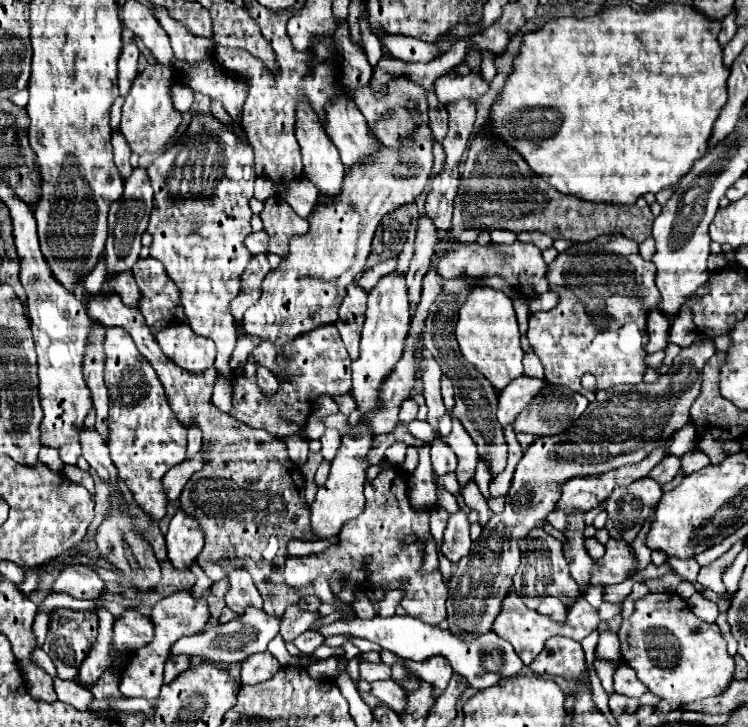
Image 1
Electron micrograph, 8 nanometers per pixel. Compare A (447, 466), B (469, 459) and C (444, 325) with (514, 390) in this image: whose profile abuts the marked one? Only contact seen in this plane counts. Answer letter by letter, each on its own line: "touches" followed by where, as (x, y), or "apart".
A: apart
B: apart
C: touches (496, 411)

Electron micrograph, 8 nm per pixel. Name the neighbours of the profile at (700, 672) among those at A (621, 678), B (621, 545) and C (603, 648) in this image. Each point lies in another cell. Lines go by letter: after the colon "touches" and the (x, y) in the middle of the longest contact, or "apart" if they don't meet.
A: touches (636, 675)
B: apart
C: touches (619, 648)

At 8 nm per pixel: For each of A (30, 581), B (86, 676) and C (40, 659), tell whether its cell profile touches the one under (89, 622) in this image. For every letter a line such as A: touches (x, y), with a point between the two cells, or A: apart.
A: apart
B: touches (92, 645)
C: touches (51, 659)

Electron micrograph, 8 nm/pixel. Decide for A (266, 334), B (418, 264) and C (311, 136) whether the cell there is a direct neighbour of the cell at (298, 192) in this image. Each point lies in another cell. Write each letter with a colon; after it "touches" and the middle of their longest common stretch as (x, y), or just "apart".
A: touches (314, 209)
B: apart
C: touches (313, 185)

